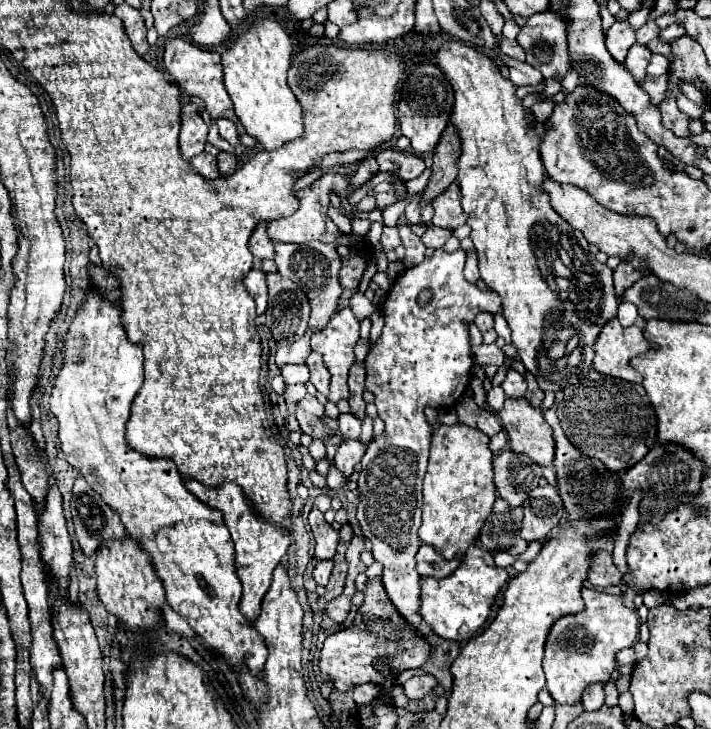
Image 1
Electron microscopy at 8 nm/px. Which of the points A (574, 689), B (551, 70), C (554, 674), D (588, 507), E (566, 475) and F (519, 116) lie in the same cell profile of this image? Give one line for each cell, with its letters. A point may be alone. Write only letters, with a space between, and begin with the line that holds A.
A C
B
D E
F

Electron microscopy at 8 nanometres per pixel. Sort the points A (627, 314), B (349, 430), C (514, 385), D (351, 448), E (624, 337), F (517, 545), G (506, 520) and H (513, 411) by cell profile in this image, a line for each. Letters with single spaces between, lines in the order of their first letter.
A
B
C
D
E
F G
H

